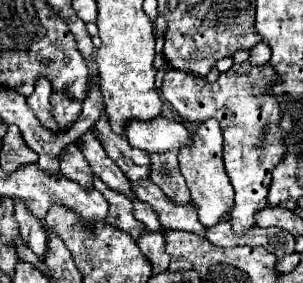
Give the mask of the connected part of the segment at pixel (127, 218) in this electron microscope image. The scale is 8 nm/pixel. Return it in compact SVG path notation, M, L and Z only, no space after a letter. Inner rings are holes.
M94 175L94 187L106 197L108 201L108 223L118 225L118 229L130 233L134 239L140 239L140 233L144 231L144 225L132 217L132 201L128 197L122 197L120 193L114 193Z

